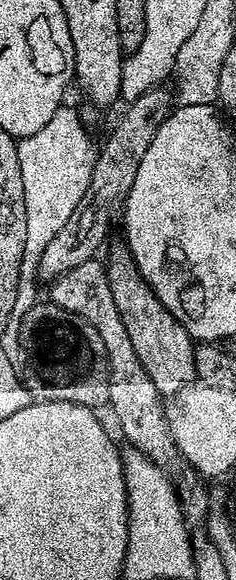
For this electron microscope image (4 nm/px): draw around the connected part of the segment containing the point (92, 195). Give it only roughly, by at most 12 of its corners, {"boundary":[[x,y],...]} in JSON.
{"boundary":[[168,87],[132,101],[96,153],[93,181],[43,250],[52,282],[106,247],[155,130]]}

